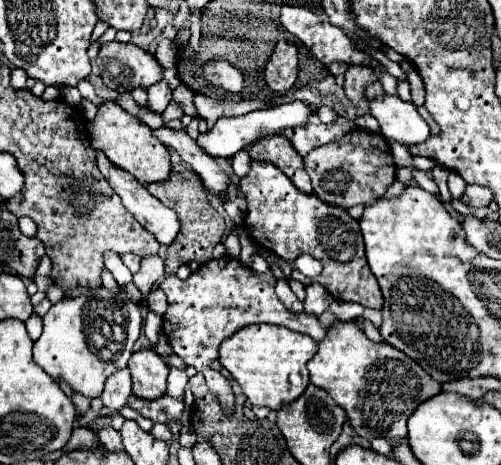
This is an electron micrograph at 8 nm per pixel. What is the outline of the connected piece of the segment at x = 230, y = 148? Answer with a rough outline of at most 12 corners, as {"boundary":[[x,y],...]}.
{"boundary":[[305,102],[219,118],[197,146],[233,158],[259,136],[305,124]]}

